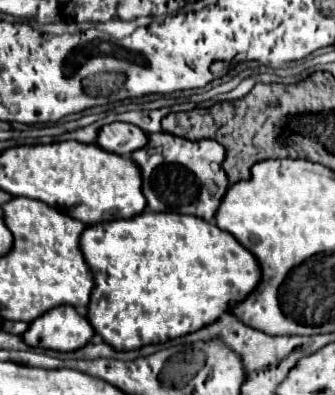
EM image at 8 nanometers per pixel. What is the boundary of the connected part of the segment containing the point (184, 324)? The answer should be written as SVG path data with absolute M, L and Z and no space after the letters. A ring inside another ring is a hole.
M141 213L133 219L97 223L81 235L81 251L93 269L95 287L89 301L89 321L117 351L133 351L153 343L185 337L217 321L235 303L247 299L261 281L261 267L231 233L195 215L179 213Z

